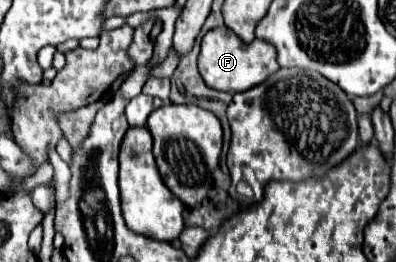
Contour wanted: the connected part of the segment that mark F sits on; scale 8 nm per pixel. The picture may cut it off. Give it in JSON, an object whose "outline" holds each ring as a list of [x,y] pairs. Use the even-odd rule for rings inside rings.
{"outline":[[[227,27],[211,29],[201,41],[201,55],[199,55],[199,73],[211,89],[239,93],[247,91],[259,83],[263,83],[269,75],[279,71],[277,51],[271,43],[253,39],[251,43],[243,43],[237,35],[233,35]]]}

